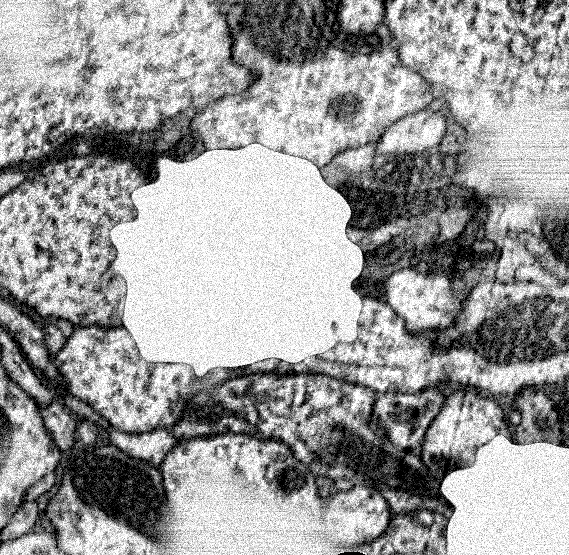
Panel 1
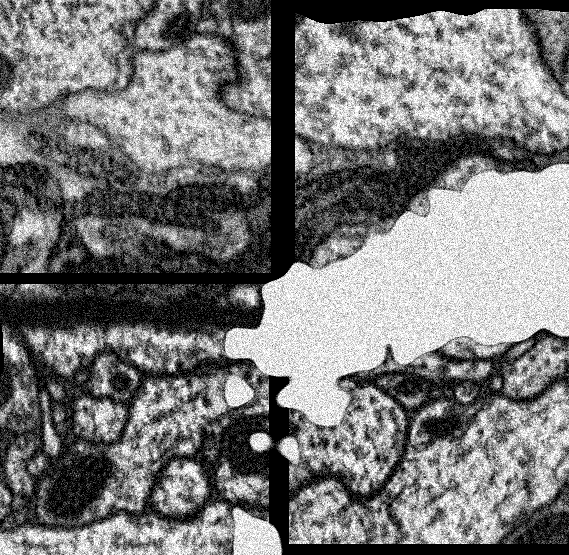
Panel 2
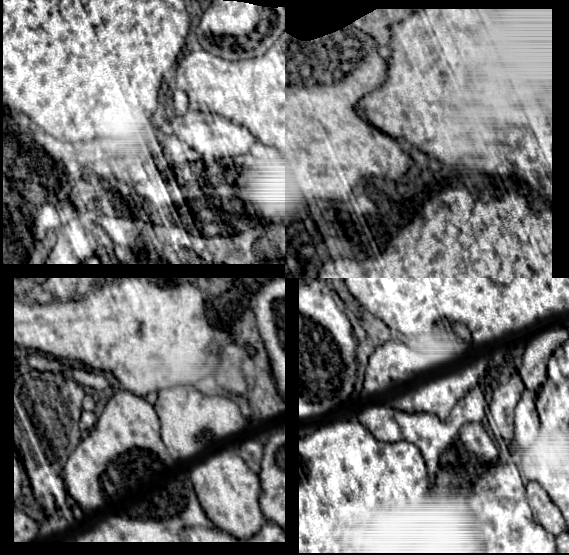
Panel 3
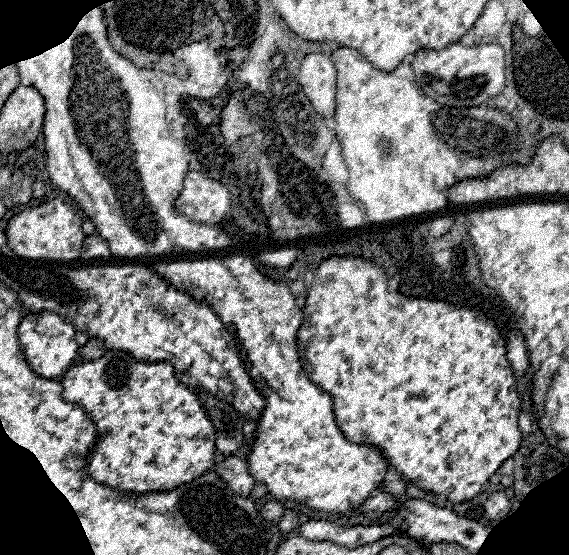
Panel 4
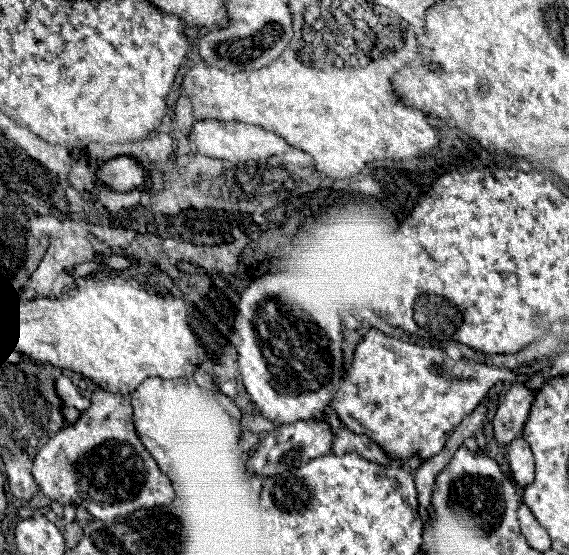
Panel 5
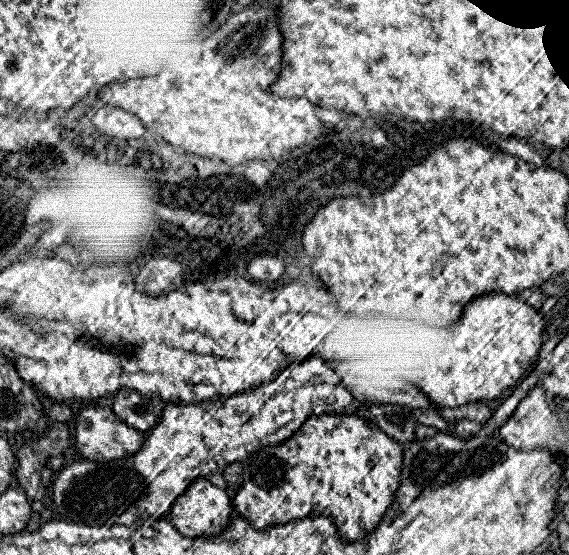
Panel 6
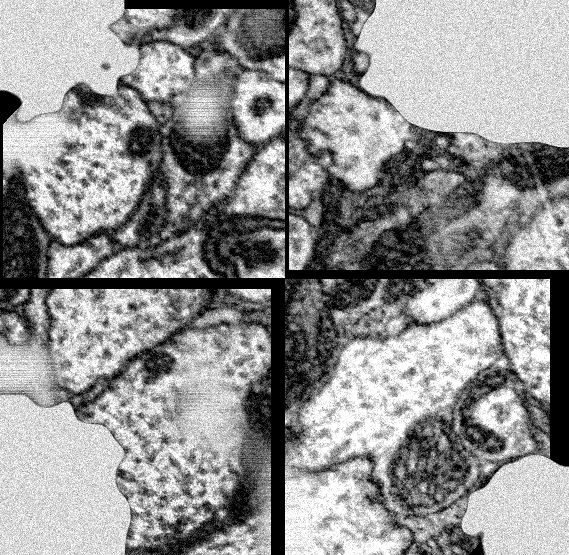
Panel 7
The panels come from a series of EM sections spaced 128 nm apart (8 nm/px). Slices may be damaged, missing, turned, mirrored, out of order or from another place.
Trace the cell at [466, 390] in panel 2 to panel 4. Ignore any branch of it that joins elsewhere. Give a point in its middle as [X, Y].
[271, 513]

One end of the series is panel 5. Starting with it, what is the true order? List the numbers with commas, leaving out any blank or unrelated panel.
5, 3, 7, 1, 4, 6, 2

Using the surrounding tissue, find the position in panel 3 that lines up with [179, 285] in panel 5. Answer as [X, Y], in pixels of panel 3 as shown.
[198, 284]

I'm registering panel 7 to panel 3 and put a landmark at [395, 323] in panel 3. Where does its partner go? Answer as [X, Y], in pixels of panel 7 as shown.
[197, 334]

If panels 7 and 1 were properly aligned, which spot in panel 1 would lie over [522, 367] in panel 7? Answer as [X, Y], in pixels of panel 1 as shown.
[398, 31]

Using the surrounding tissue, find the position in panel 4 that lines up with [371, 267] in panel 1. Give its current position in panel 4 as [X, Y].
[243, 221]

